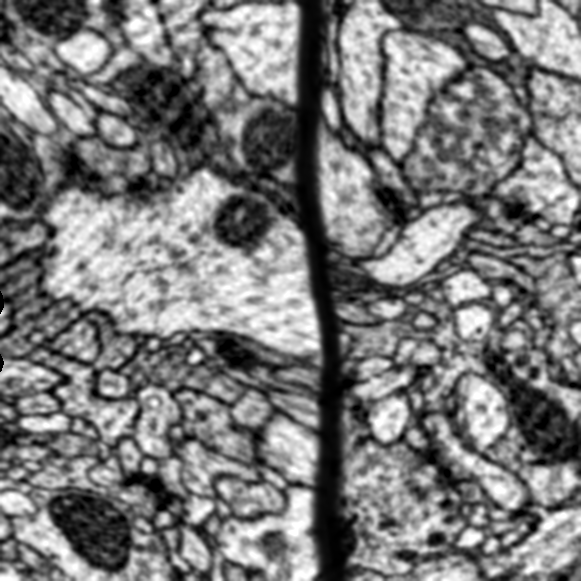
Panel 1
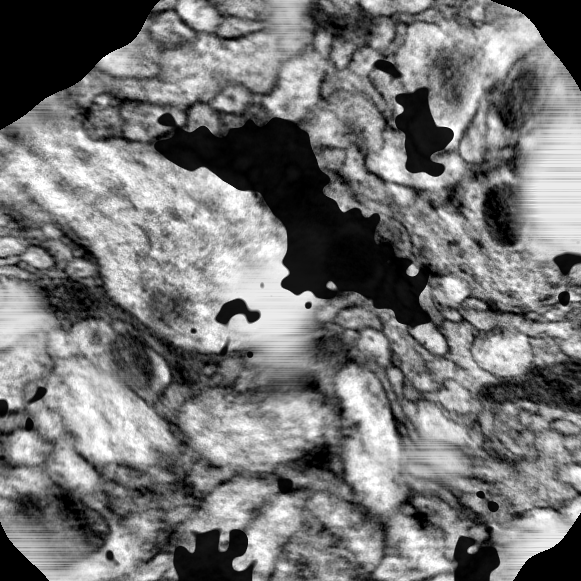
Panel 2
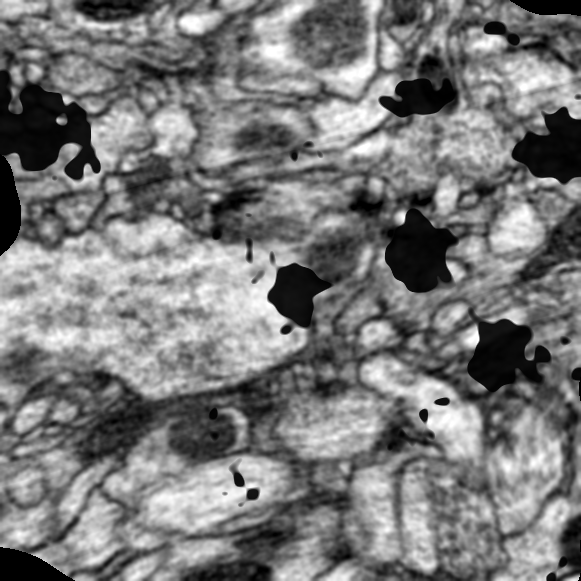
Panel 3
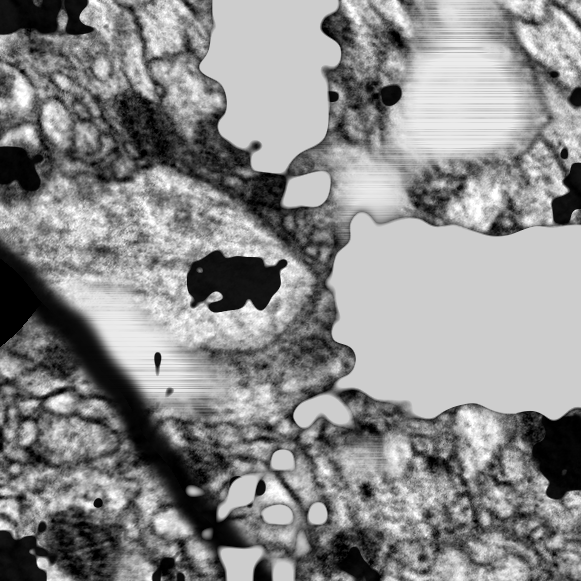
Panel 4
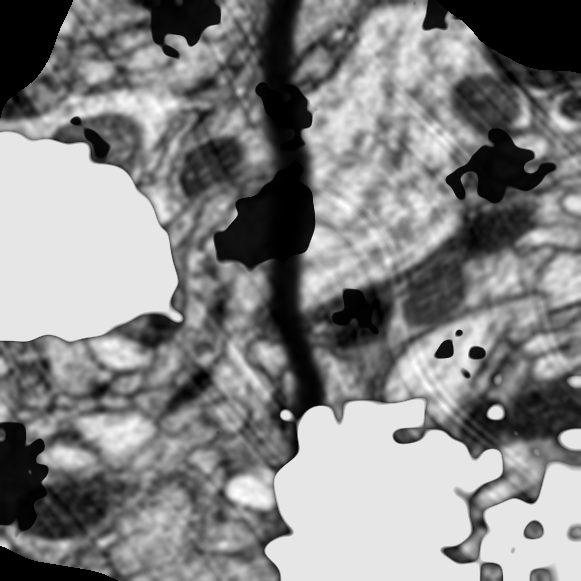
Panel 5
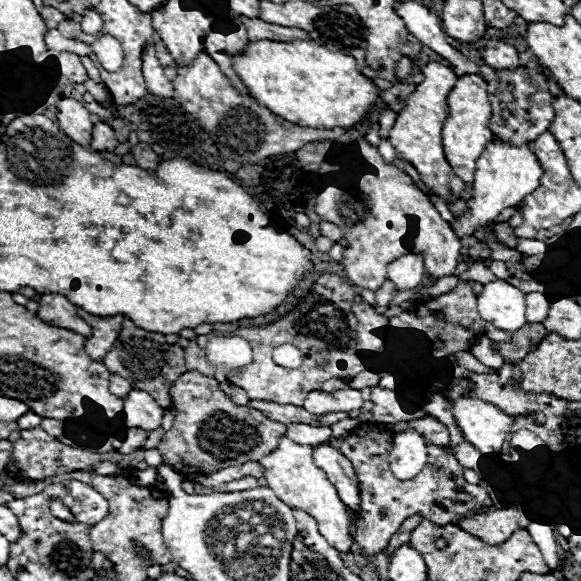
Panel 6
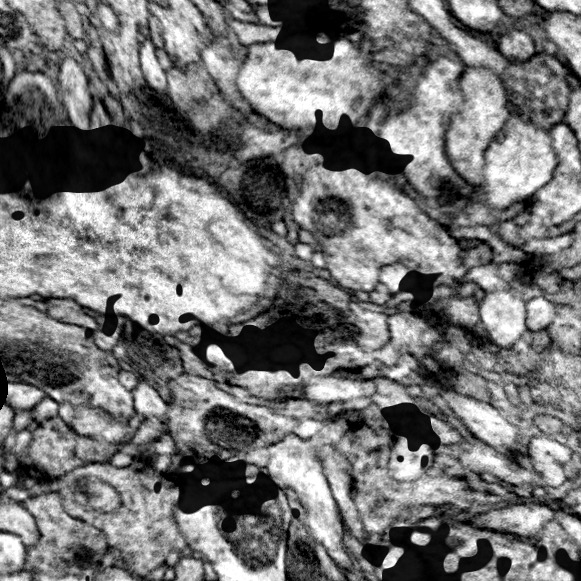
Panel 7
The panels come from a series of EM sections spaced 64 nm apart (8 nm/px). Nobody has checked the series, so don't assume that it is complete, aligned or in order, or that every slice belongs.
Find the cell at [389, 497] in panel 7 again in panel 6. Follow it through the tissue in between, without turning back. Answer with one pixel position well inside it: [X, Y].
[440, 494]

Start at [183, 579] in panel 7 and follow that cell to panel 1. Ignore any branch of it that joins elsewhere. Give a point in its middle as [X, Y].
[194, 550]

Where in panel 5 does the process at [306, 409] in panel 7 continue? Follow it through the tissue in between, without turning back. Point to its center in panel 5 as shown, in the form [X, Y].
[210, 213]

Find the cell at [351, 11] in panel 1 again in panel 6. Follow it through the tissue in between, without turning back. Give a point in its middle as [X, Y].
[418, 136]

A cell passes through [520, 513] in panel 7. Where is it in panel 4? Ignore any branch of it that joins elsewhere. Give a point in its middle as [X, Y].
[485, 550]

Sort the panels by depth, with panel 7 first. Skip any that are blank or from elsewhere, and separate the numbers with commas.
7, 6, 5, 4, 3, 2, 1

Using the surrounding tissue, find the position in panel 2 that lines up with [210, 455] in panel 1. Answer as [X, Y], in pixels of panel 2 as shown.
[361, 93]

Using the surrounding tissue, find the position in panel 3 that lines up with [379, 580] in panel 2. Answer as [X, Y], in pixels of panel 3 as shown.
[505, 535]

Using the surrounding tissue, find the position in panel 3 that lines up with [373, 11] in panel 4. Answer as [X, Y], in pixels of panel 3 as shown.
[321, 570]

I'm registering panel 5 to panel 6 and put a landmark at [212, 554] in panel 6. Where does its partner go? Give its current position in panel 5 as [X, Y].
[106, 116]

